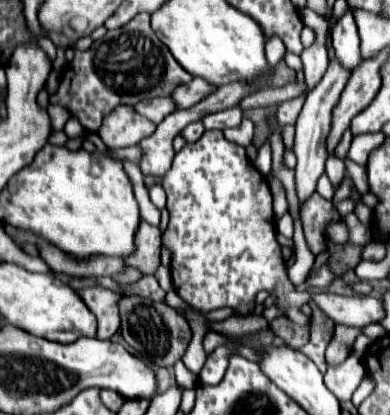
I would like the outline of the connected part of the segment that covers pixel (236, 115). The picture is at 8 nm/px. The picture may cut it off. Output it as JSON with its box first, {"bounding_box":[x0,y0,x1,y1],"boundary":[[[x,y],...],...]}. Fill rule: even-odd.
{"bounding_box":[201,107,243,129],"boundary":[[[231,107],[203,117],[201,123],[205,125],[205,129],[227,129],[227,127],[237,127],[241,119],[243,119],[243,111],[239,107]]]}

